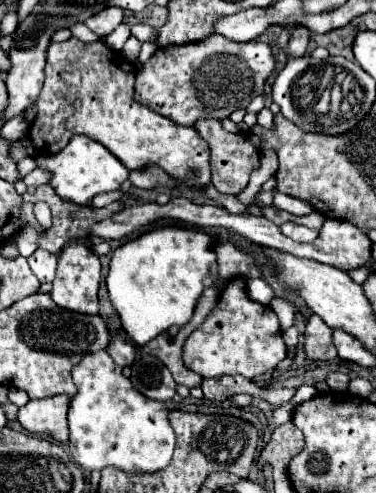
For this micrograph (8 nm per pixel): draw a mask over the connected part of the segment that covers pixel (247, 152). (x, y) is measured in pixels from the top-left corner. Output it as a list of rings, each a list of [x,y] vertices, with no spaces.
[[[215,119],[197,121],[195,129],[211,147],[211,171],[213,171],[211,183],[213,183],[213,187],[225,195],[239,195],[247,187],[251,171],[259,167],[259,149],[251,143],[249,135],[227,133],[227,131],[223,131],[221,121],[215,121]]]

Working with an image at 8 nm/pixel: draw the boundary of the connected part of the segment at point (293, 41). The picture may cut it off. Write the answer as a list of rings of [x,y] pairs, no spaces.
[[[297,23],[293,27],[293,35],[289,39],[289,53],[291,53],[291,57],[303,57],[307,53],[309,39],[311,39],[311,31],[305,25]]]

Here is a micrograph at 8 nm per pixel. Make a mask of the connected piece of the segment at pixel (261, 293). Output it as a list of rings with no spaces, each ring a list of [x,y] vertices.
[[[247,279],[247,291],[249,291],[251,299],[255,299],[257,303],[263,303],[263,305],[269,305],[271,299],[275,297],[273,289],[263,279]]]

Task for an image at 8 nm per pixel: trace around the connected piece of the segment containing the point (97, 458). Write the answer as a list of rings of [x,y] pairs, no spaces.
[[[101,349],[97,353],[89,353],[81,359],[79,365],[75,365],[73,381],[79,387],[79,393],[73,397],[69,405],[69,451],[83,469],[95,471],[105,467],[117,467],[125,473],[137,475],[137,473],[153,473],[169,465],[175,449],[175,433],[171,431],[171,425],[167,421],[167,405],[161,401],[153,401],[145,395],[141,395],[127,377],[123,377],[121,367],[111,359],[111,355]]]

